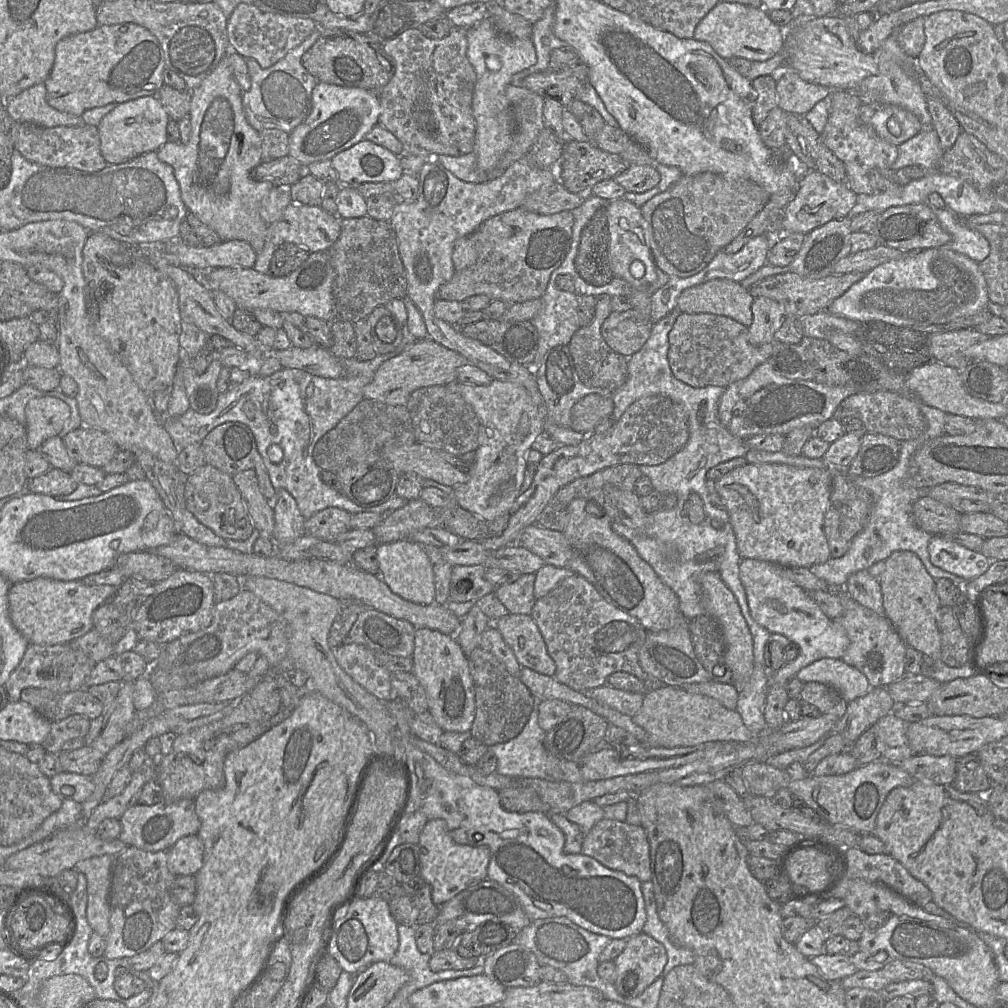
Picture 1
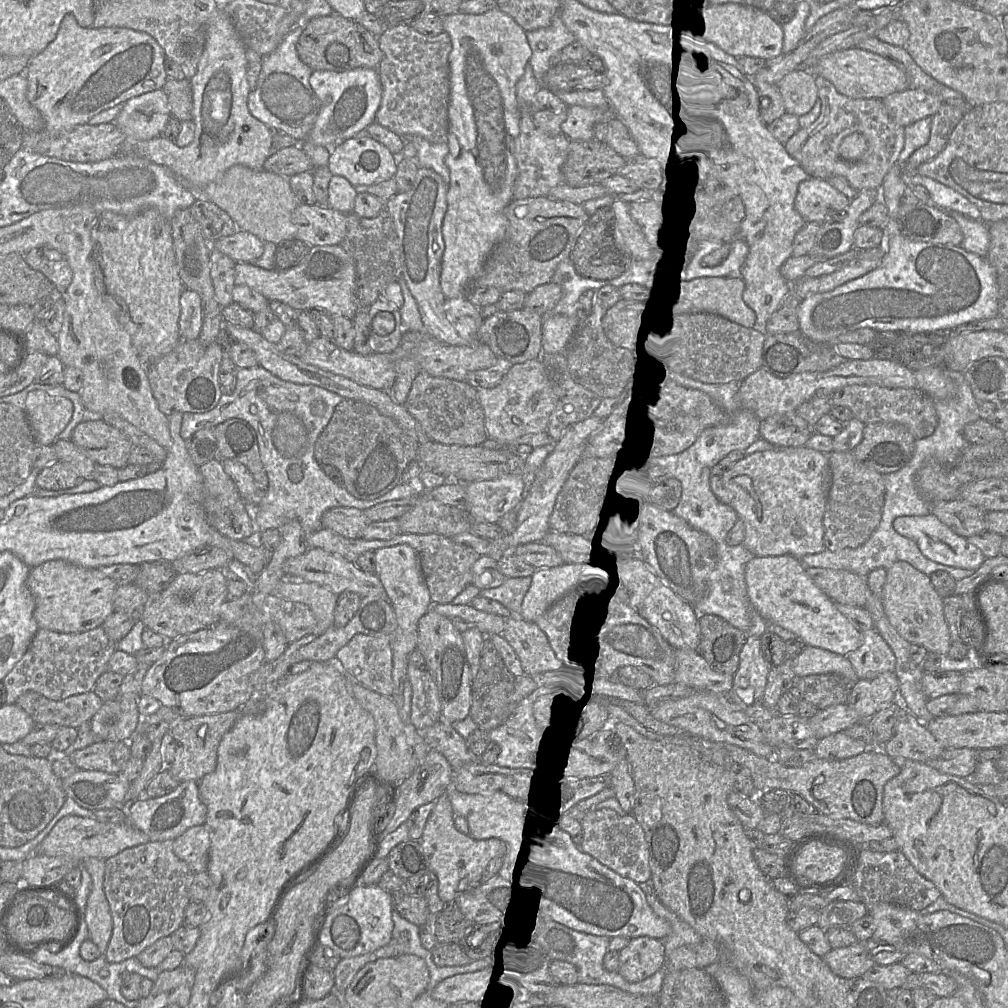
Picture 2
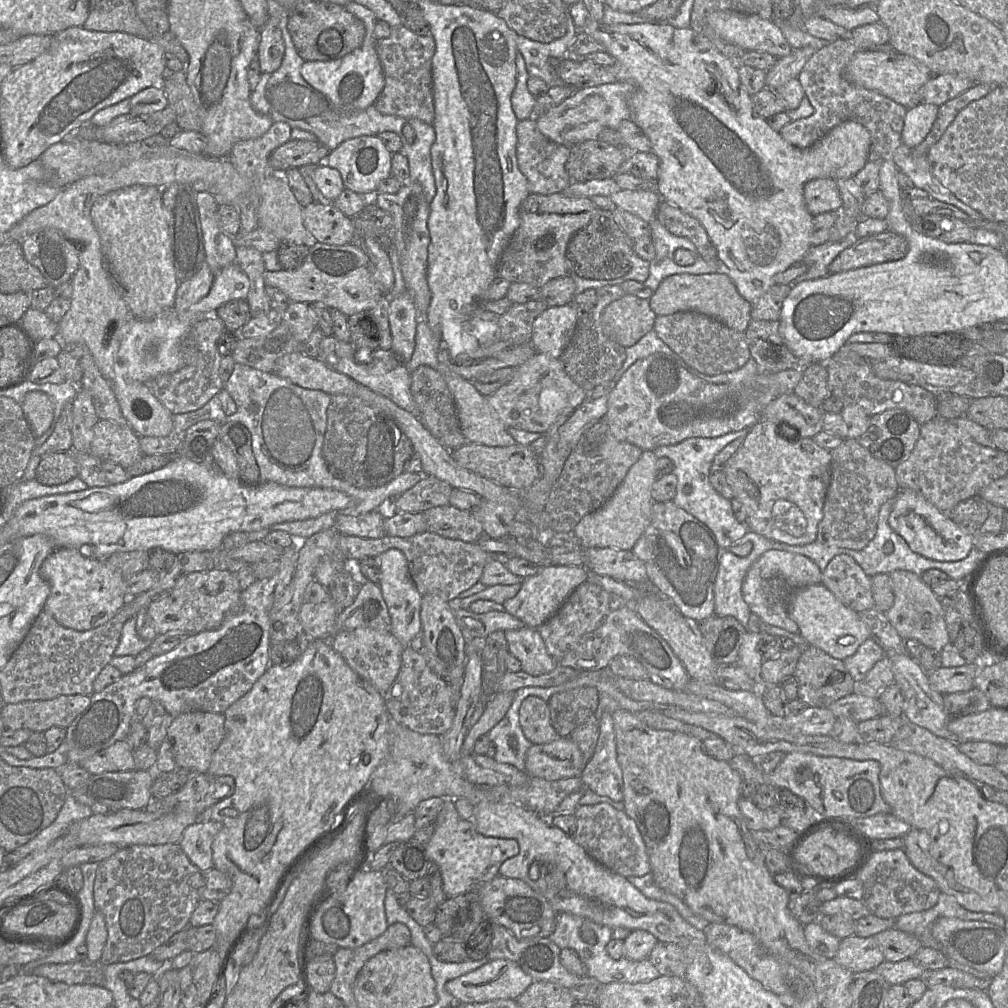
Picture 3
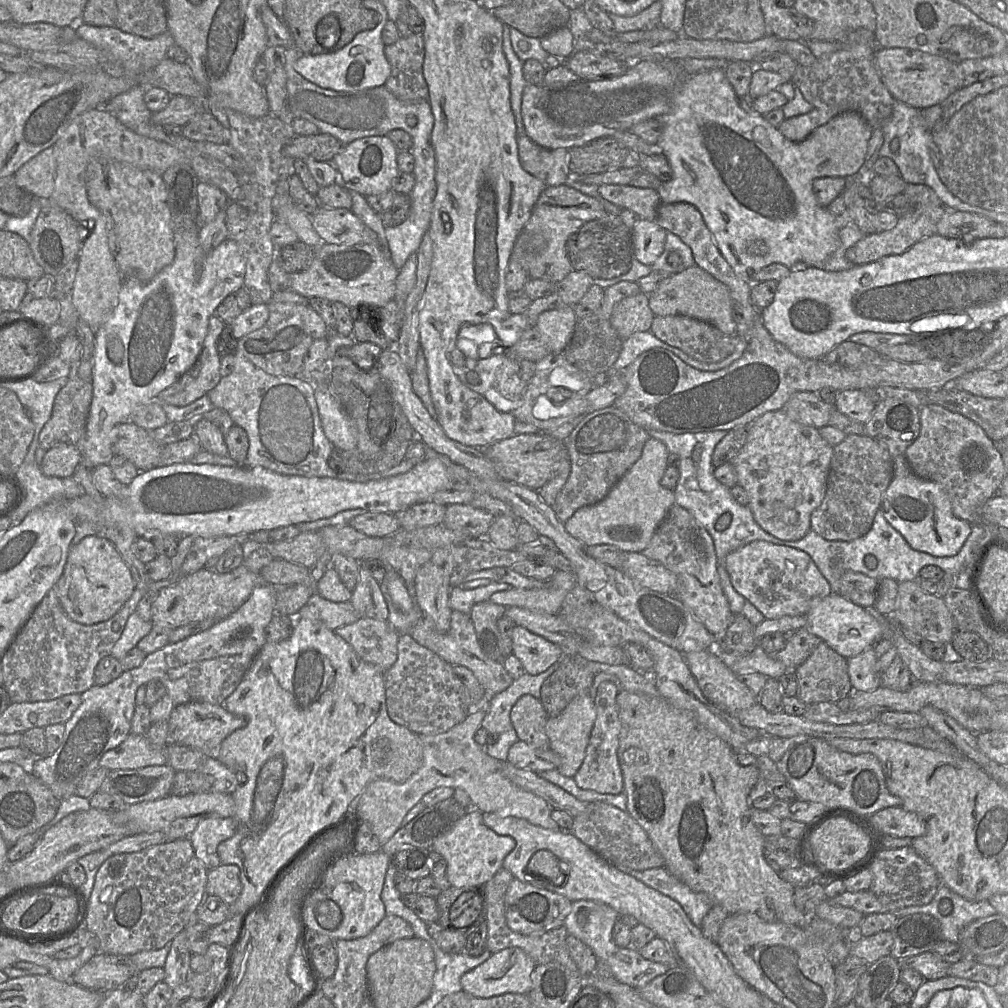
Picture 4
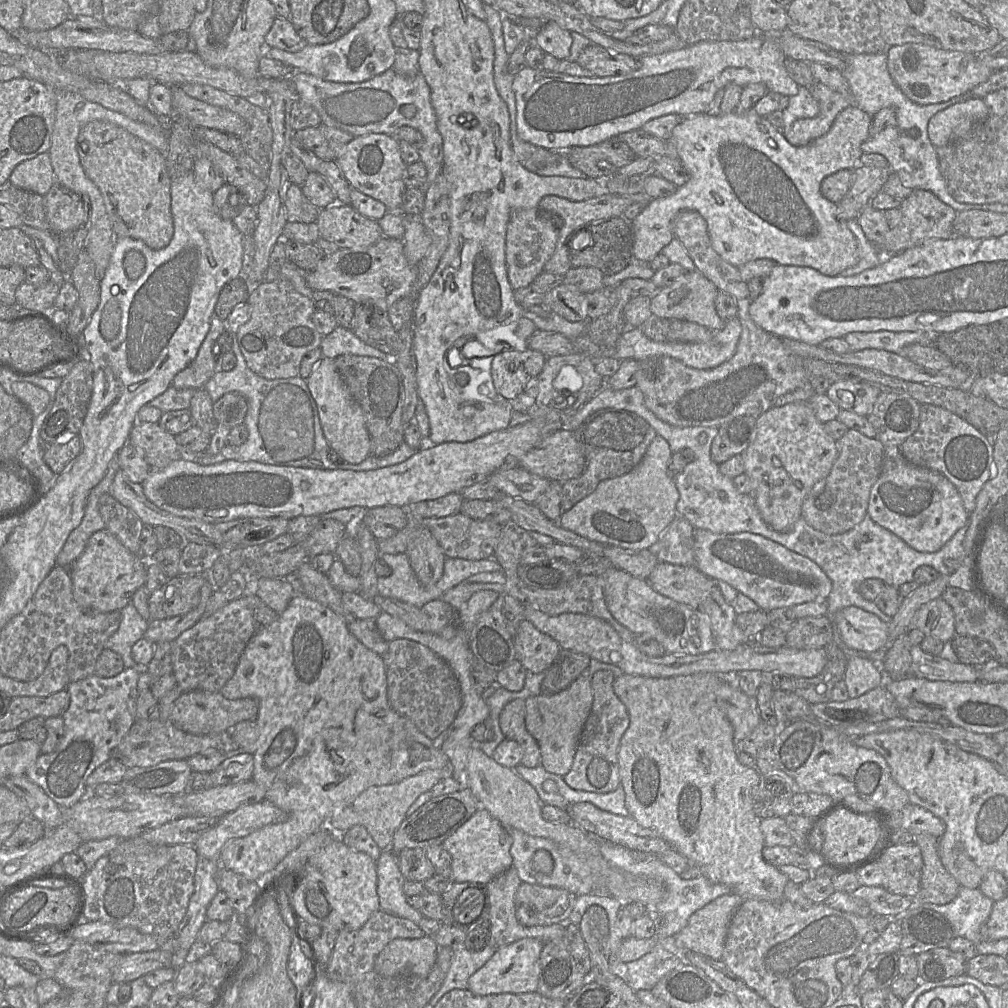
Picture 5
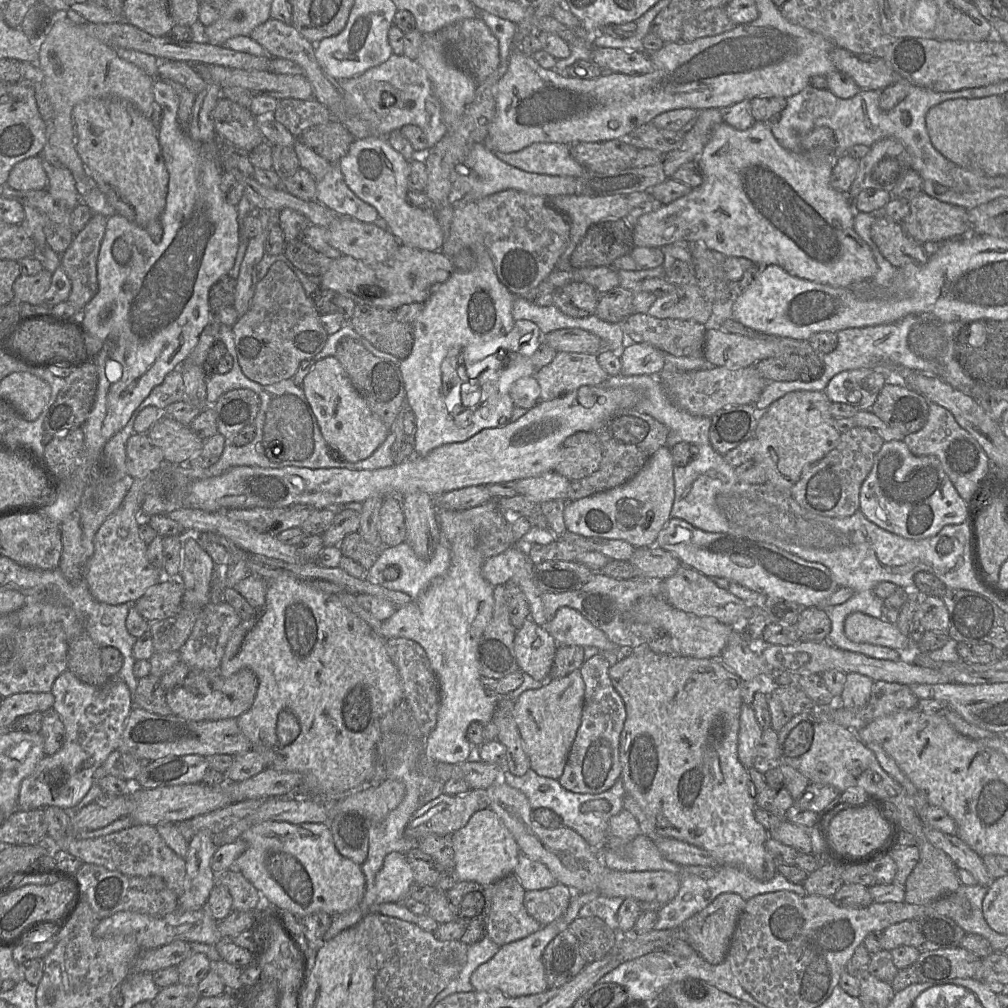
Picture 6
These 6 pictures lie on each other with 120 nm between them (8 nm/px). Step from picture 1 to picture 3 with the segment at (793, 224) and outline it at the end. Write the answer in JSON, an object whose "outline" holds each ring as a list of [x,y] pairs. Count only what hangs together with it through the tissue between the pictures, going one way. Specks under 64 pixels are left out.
{"outline":[[[816,178],[804,185],[806,208],[813,216],[837,211],[843,207],[841,194],[835,179]]]}

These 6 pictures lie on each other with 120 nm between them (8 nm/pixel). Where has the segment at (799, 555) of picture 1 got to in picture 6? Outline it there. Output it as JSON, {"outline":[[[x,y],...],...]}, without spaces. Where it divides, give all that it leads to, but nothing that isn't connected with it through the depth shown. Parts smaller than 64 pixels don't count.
{"outline":[[[798,390],[785,394],[765,411],[759,412],[753,436],[757,451],[753,459],[765,470],[766,483],[776,492],[789,494],[803,470],[838,445],[841,433],[834,427],[830,404],[825,390]]]}

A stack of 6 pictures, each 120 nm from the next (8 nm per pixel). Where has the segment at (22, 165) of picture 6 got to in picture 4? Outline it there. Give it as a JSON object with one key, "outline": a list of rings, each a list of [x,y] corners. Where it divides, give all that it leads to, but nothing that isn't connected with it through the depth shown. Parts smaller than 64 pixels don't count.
{"outline":[[[49,147],[21,166],[14,174],[16,186],[31,196],[49,200],[54,192],[56,159]]]}

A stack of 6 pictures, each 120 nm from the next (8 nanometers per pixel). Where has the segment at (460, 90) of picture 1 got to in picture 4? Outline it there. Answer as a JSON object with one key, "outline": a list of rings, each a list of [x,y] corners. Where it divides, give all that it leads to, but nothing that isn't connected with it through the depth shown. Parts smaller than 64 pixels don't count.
{"outline":[[[413,33],[407,37],[400,37],[394,44],[385,45],[384,53],[391,67],[390,76],[384,84],[388,91],[401,101],[428,100],[428,85],[423,76],[425,47],[422,34]]]}

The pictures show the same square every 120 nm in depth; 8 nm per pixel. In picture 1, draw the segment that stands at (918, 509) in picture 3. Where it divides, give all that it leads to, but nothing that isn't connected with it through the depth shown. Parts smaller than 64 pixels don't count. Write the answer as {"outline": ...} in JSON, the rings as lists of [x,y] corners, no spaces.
{"outline":[[[932,535],[928,552],[933,565],[970,581],[985,573],[991,561],[944,535]]]}

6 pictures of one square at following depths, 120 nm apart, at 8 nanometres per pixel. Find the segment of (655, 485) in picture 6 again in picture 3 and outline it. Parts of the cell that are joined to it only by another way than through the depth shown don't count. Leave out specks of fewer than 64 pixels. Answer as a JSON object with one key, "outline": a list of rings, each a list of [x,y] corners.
{"outline":[[[643,451],[611,498],[601,508],[584,516],[569,539],[573,539],[584,549],[611,547],[631,550],[650,522],[654,504],[651,489],[658,478],[657,460],[654,451]]]}

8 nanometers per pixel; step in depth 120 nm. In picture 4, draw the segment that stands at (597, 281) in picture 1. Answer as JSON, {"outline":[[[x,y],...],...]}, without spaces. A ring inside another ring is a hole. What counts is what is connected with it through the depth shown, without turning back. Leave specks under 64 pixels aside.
{"outline":[[[605,213],[602,217],[584,224],[566,242],[566,251],[572,268],[588,273],[593,279],[612,279],[623,275],[631,268],[633,259],[633,231],[625,225],[619,215]],[[581,237],[589,237],[587,249],[578,247]]]}

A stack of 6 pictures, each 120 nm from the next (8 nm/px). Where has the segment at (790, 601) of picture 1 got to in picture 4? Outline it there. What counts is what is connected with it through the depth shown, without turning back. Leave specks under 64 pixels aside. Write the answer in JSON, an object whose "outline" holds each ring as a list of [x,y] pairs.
{"outline":[[[839,594],[814,599],[806,614],[806,628],[830,648],[848,659],[862,653],[882,639],[880,623],[865,608],[852,603]]]}

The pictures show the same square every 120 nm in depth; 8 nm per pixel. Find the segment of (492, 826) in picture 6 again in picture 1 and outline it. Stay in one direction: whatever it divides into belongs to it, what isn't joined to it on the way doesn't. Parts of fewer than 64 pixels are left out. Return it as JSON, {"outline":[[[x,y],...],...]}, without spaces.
{"outline":[[[428,820],[418,842],[421,862],[421,877],[432,887],[432,900],[442,906],[465,889],[484,881],[488,875],[490,849],[486,845],[460,845],[450,836],[445,820]]]}

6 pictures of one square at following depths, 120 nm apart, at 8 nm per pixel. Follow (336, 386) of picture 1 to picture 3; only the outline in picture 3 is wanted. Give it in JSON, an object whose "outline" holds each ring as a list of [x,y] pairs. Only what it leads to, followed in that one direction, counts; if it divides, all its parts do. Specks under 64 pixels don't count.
{"outline":[[[235,363],[233,372],[223,388],[236,405],[234,414],[226,415],[222,410],[220,399],[214,396],[198,410],[172,414],[173,432],[185,434],[188,428],[202,420],[213,420],[220,425],[229,422],[241,423],[251,433],[252,451],[260,470],[260,482],[274,482],[286,487],[332,489],[346,494],[352,500],[352,505],[344,509],[329,511],[315,518],[273,524],[249,532],[248,542],[262,541],[273,531],[285,532],[296,541],[302,542],[318,532],[334,529],[338,515],[358,516],[384,510],[395,498],[411,489],[423,478],[423,471],[421,473],[403,471],[384,486],[361,489],[332,476],[322,455],[327,409],[331,396],[321,390],[305,389],[273,372],[262,372],[239,363]]]}

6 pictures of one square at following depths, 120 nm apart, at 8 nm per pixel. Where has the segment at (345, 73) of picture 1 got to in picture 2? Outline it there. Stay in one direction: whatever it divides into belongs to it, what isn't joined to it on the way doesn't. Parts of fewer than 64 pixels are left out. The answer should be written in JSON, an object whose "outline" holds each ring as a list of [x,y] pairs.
{"outline":[[[335,12],[319,16],[303,24],[296,49],[300,60],[313,71],[346,72],[356,68],[377,70],[383,57],[378,37],[374,36],[357,21],[347,19]]]}

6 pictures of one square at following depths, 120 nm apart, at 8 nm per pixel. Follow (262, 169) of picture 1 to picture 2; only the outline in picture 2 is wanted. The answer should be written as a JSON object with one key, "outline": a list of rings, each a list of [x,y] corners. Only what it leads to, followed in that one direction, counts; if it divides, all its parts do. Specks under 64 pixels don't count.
{"outline":[[[299,143],[277,151],[272,151],[271,155],[264,163],[263,169],[289,178],[301,172],[312,171],[313,164]]]}

